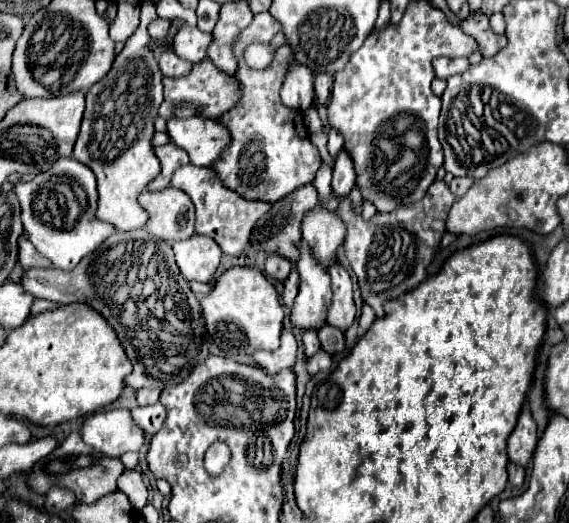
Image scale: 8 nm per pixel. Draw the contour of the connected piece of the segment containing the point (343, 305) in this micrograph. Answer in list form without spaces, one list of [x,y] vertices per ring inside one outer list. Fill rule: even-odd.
[[[335,263],[329,269],[331,275],[331,287],[333,287],[333,299],[329,305],[329,317],[327,325],[337,327],[341,331],[347,331],[355,321],[355,305],[353,305],[353,287],[349,273]]]

